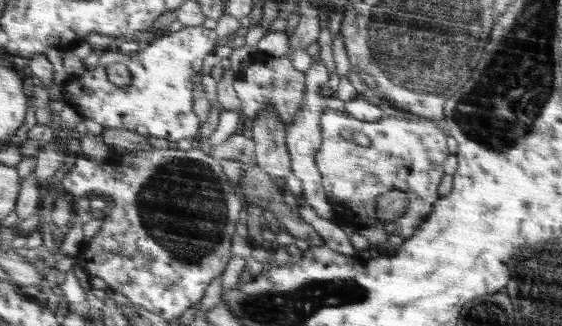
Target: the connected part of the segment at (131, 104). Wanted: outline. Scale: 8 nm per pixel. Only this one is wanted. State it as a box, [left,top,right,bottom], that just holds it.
[61,26,218,142]

